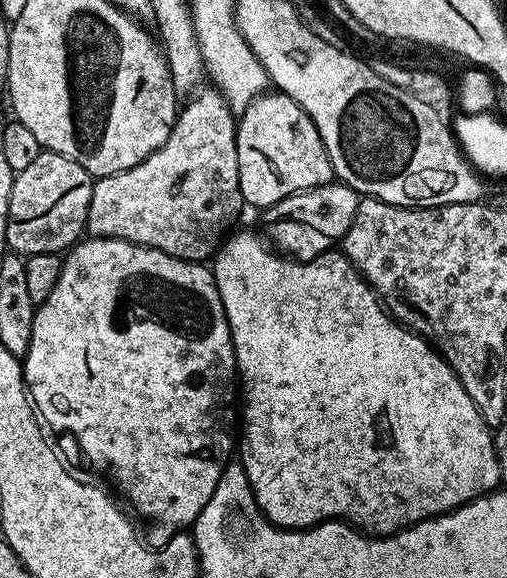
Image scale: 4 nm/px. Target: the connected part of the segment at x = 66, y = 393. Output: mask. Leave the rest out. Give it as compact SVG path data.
M100 236L94 238L80 239L79 243L74 248L66 253L63 260L63 269L61 270L61 278L57 278L57 286L53 286L53 294L49 294L49 298L45 298L43 304L38 305L35 310L35 317L33 318L33 338L29 342L29 350L27 351L25 359L22 361L23 366L23 383L29 386L29 399L38 415L41 417L42 423L48 429L52 428L55 432L68 432L69 435L75 436L75 440L79 443L81 451L87 455L87 460L95 468L100 468L103 472L108 472L113 479L119 483L118 495L124 501L128 500L141 515L147 520L152 520L155 525L151 528L150 543L155 546L162 546L176 535L180 530L186 526L194 525L195 520L201 514L201 510L205 506L205 502L209 502L209 498L213 494L213 490L217 486L217 482L221 478L223 468L228 464L233 456L233 440L231 444L231 431L236 431L237 428L237 412L230 408L230 404L237 400L237 369L235 366L235 347L231 341L231 327L227 321L225 314L225 306L221 302L221 294L215 285L215 278L212 269L206 263L196 262L193 260L182 260L176 256L165 254L156 248L146 248L140 244L133 242L125 242L124 240L114 240L113 238L101 238Z

